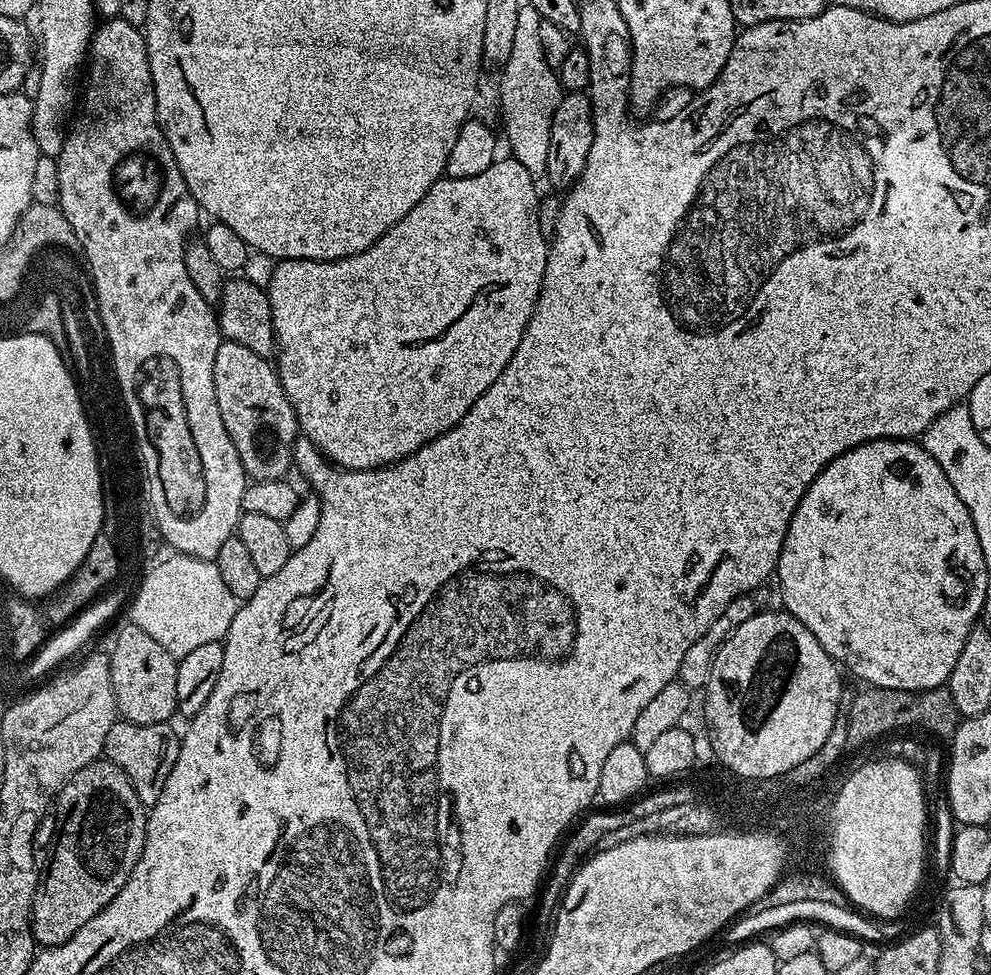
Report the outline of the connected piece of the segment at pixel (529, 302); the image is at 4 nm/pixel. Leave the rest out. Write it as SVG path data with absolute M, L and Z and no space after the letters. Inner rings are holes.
M497 158L492 161L492 165L489 168L482 170L482 174L474 174L474 178L454 178L453 176L445 175L443 178L436 180L434 186L430 186L430 190L426 190L422 202L418 202L418 206L414 206L414 210L410 210L410 214L406 214L406 218L402 218L402 222L390 226L390 230L386 230L386 234L382 234L382 238L378 238L378 242L374 242L374 246L370 246L364 252L359 252L350 258L342 258L341 260L281 260L275 265L272 277L266 287L268 301L270 302L272 325L276 334L274 367L279 375L282 390L294 410L296 421L300 423L301 433L311 444L319 448L321 453L335 467L349 472L365 472L371 468L384 468L387 464L397 464L399 460L404 460L410 454L414 454L434 438L446 434L468 413L470 406L474 406L474 402L478 402L478 398L482 394L486 394L486 390L490 390L490 386L494 386L498 374L502 374L502 370L506 370L506 362L510 362L510 358L514 358L514 350L518 350L518 342L522 342L522 334L530 322L532 311L540 297L540 287L544 285L544 275L546 274L546 258L548 257L550 244L540 225L541 197L536 196L536 184L537 181L530 174L530 171L526 170L525 166L522 166L521 162L513 158L506 158L506 160Z

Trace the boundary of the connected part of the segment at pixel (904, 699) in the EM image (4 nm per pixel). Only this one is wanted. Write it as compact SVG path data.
M869 687L859 691L854 700L848 724L847 749L854 750L898 728L918 726L950 738L956 732L960 715L956 710L949 689L934 688L928 692L890 690Z

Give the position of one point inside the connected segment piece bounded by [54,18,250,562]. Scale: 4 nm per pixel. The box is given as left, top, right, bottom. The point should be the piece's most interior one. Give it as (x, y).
(120, 188)

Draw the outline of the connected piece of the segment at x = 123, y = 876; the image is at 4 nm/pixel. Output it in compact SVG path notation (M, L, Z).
M107 758L82 766L78 774L68 779L54 801L54 812L55 808L56 845L52 848L52 861L48 869L42 872L44 892L39 899L34 897L32 900L32 938L44 948L58 946L78 934L78 930L82 930L82 926L86 926L86 922L90 922L90 918L102 911L118 894L118 890L126 886L144 849L148 825L146 805L138 798L130 778Z

